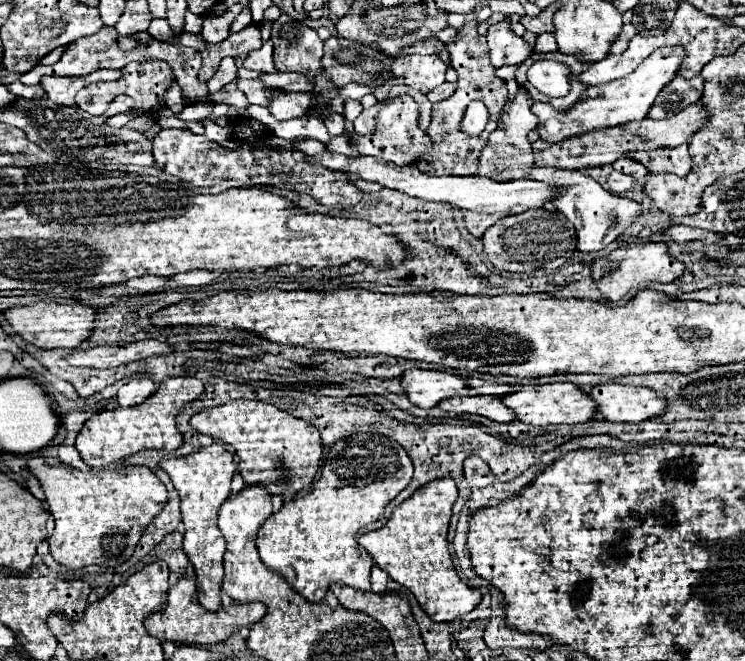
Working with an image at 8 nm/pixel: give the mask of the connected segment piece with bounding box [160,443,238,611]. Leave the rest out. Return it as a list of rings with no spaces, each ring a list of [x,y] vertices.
[[[212,443],[210,447],[202,447],[190,455],[176,457],[176,459],[164,459],[160,461],[160,467],[170,475],[180,501],[182,501],[182,521],[186,527],[184,533],[184,553],[192,561],[196,569],[196,581],[198,581],[198,599],[204,609],[218,611],[220,609],[220,591],[222,591],[222,557],[226,551],[226,539],[220,533],[216,519],[218,509],[230,495],[230,481],[234,473],[238,471],[234,463],[234,455],[220,443]]]

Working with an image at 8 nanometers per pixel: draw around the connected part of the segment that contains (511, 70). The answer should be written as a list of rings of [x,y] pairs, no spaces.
[[[501,67],[498,68],[498,77],[502,77],[504,81],[506,81],[506,85],[508,85],[508,93],[510,93],[510,99],[514,99],[514,93],[518,91],[518,83],[516,83],[516,69],[518,67]]]

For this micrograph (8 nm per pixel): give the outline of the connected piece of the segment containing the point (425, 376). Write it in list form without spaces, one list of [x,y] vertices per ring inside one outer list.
[[[410,369],[402,375],[402,387],[406,389],[408,399],[422,407],[432,409],[440,401],[454,397],[460,389],[468,387],[466,379],[460,375],[452,375],[446,371],[424,371],[424,369]]]

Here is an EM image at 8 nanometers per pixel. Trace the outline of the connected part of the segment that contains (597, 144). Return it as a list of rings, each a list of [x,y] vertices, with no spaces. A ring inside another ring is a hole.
[[[694,103],[680,111],[678,115],[662,121],[652,121],[652,119],[642,119],[636,123],[626,123],[622,127],[610,127],[604,131],[590,131],[586,135],[570,137],[562,143],[542,143],[540,139],[532,143],[534,147],[534,157],[536,165],[540,167],[560,167],[560,169],[586,169],[586,167],[600,167],[614,163],[620,155],[630,153],[630,151],[648,151],[648,149],[658,149],[658,147],[678,147],[682,143],[688,143],[688,139],[694,135],[694,131],[700,131],[702,125],[710,119],[710,111],[702,103]]]

